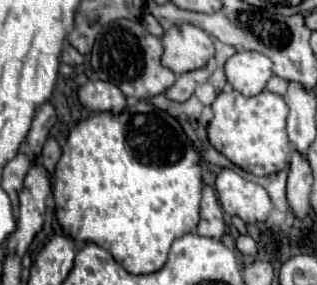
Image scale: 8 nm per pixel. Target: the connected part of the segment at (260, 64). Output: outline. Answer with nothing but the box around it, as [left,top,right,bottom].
[224,50,272,96]

